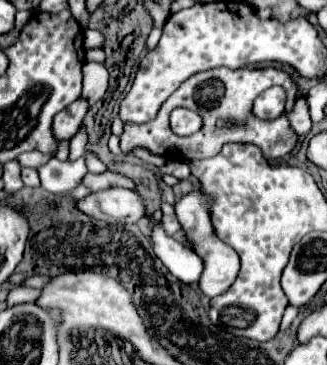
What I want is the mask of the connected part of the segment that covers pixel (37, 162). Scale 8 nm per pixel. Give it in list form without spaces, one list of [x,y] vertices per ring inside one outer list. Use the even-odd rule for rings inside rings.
[[[25,152],[19,156],[19,164],[21,166],[31,166],[31,168],[39,168],[43,166],[45,162],[49,162],[53,156],[43,156],[39,152]]]

